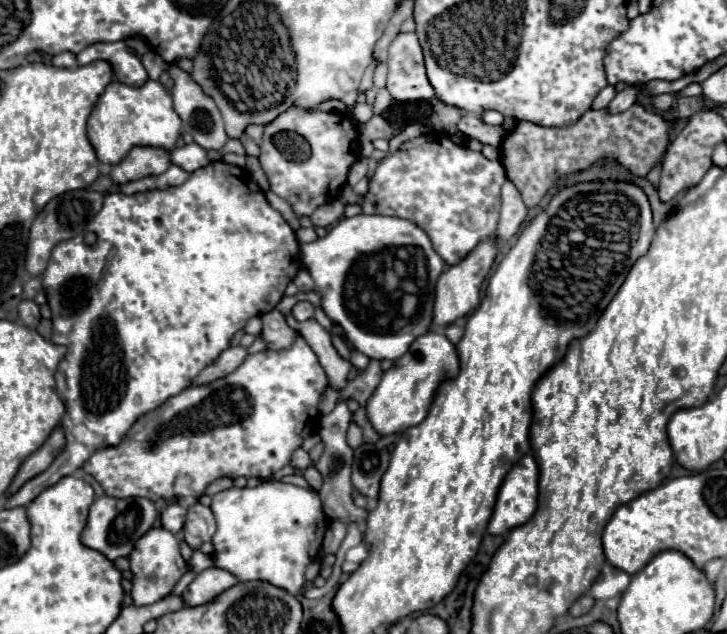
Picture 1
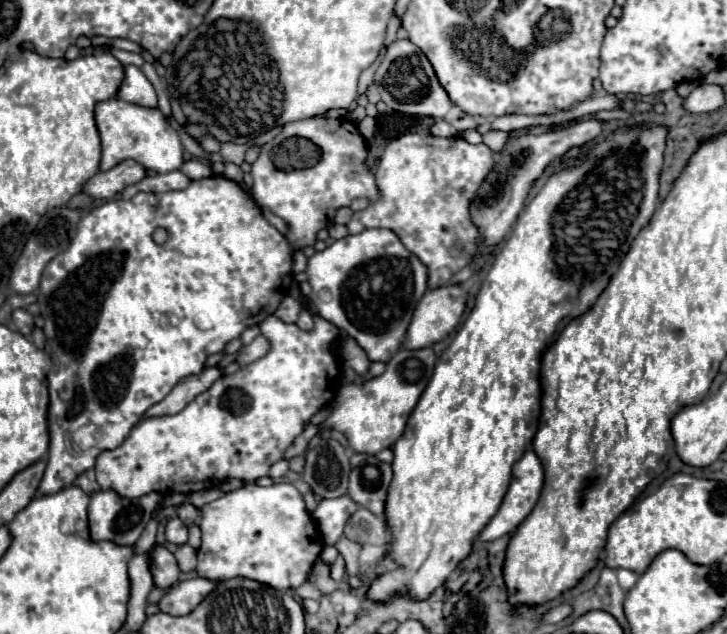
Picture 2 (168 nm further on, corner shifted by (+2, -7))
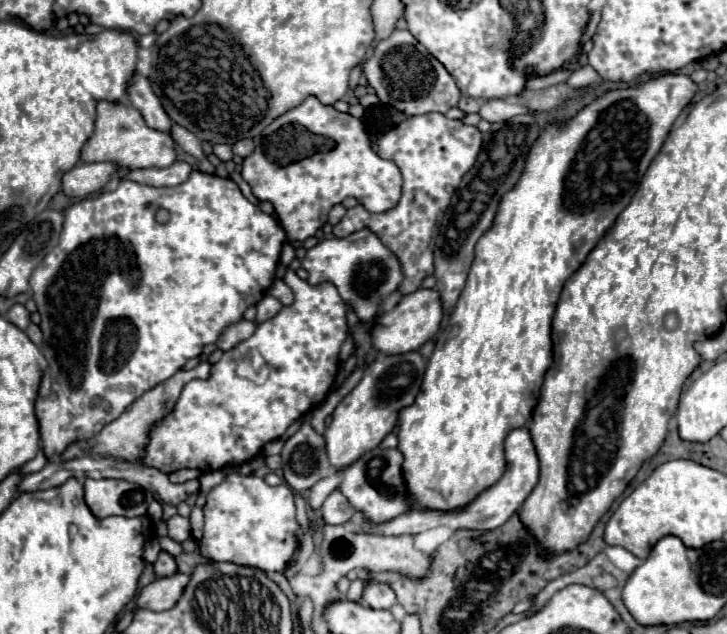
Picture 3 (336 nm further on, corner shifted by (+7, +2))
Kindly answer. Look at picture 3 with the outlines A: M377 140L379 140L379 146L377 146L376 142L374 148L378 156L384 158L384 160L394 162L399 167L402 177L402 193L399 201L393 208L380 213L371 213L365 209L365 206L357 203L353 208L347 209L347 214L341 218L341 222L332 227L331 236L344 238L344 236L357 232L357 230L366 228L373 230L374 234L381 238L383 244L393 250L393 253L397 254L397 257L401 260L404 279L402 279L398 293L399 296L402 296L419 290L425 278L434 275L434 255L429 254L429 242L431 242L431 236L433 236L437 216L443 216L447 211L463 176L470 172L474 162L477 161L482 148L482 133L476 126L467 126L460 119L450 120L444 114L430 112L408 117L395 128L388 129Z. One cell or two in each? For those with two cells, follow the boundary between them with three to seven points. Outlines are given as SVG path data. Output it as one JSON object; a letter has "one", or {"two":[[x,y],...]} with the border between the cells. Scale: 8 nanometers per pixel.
{"A":"one"}

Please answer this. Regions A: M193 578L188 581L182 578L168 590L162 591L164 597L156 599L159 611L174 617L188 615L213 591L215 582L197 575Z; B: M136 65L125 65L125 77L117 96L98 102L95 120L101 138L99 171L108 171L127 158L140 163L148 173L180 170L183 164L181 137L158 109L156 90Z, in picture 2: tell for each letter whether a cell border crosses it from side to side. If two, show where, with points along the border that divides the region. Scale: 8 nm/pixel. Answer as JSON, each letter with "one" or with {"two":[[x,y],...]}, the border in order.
{"A":"one","B":{"two":[[117,96],[140,106],[157,108]]}}

